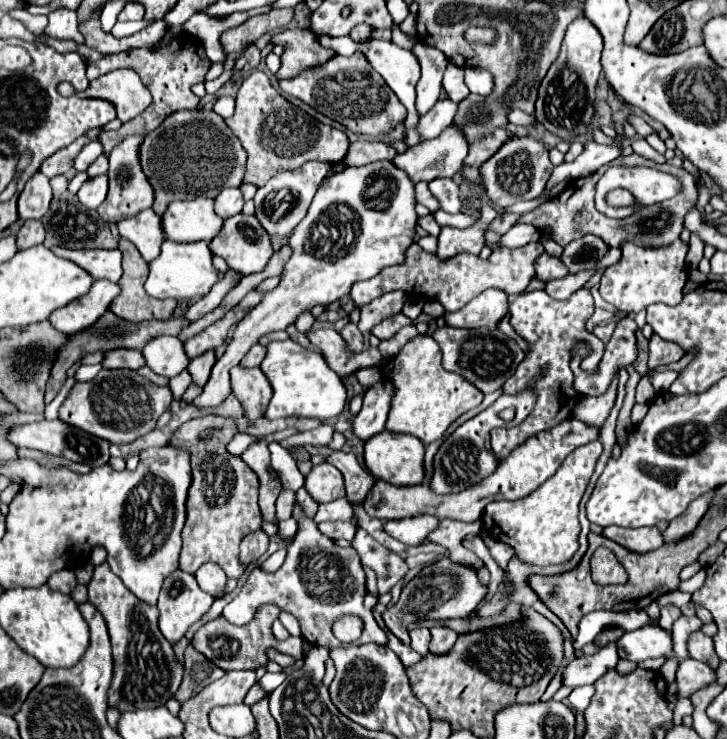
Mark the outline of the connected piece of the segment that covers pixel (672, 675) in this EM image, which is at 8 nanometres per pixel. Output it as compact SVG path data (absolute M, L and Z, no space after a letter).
M672 656L672 658L668 658L666 660L666 664L660 668L660 672L662 672L662 676L664 676L664 680L670 684L672 680L676 680L676 664L678 664L678 660Z

